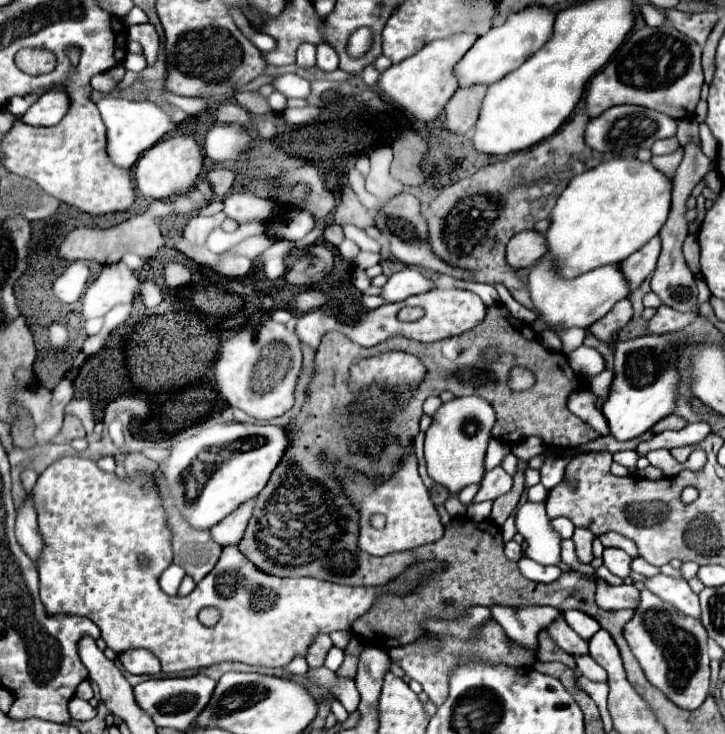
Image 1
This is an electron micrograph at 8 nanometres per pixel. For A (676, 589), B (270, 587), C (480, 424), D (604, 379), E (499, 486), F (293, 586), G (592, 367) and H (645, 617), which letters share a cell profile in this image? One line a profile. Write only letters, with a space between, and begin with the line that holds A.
A
B F
C
D
E
G
H

